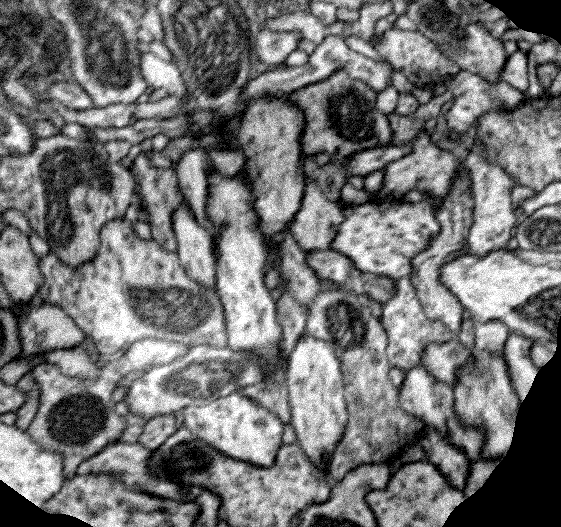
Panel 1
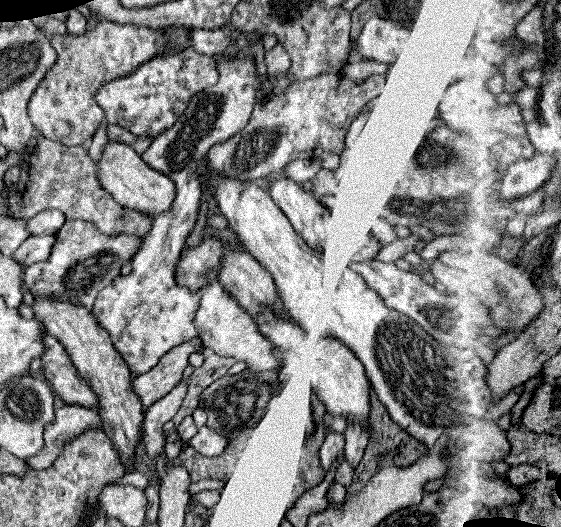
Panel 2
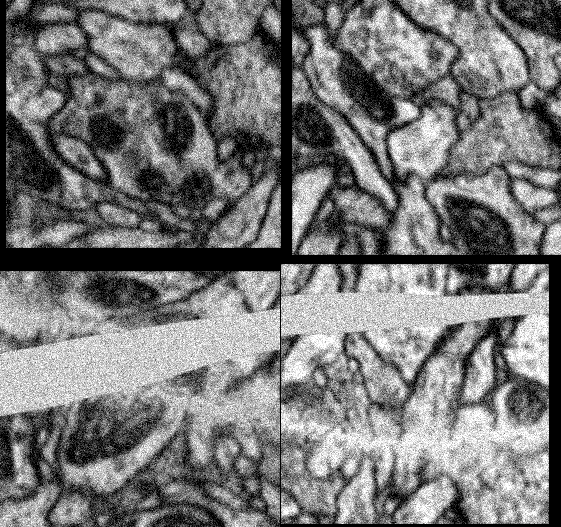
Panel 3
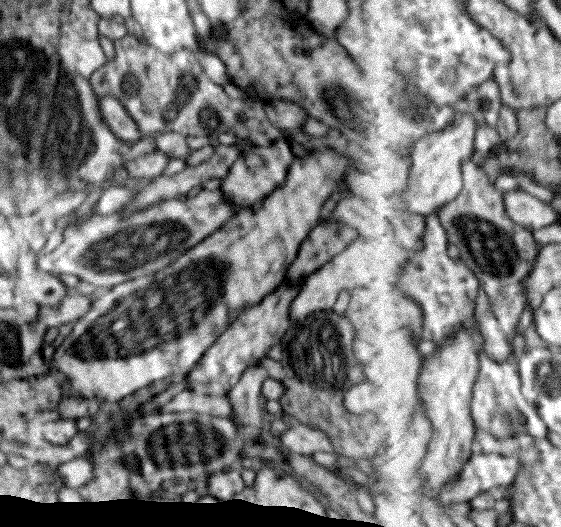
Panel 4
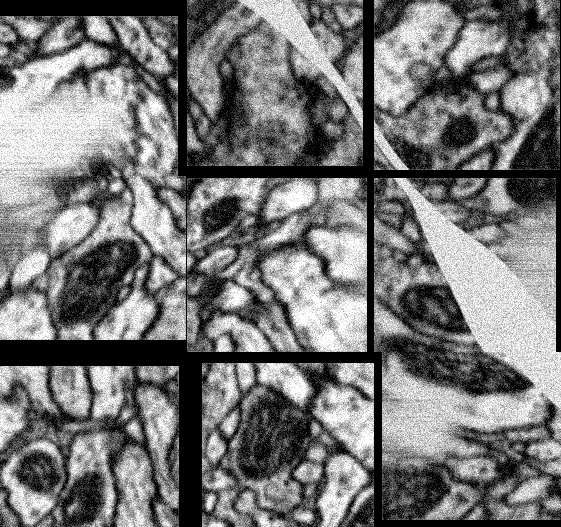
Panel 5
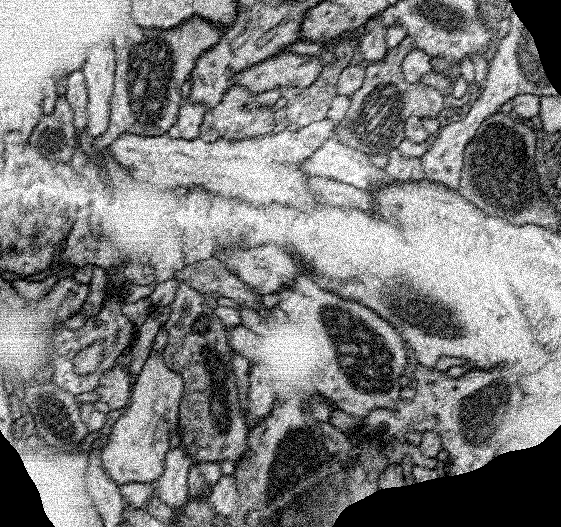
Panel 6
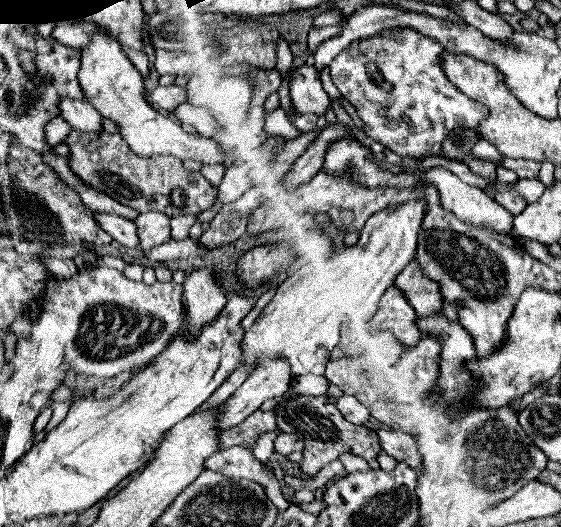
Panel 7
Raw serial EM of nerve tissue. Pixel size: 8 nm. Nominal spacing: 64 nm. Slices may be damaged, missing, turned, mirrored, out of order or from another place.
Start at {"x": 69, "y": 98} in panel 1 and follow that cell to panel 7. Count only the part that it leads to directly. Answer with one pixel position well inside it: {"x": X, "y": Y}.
{"x": 151, "y": 229}

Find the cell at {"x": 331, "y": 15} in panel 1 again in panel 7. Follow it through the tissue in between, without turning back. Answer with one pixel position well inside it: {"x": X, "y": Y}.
{"x": 286, "y": 443}

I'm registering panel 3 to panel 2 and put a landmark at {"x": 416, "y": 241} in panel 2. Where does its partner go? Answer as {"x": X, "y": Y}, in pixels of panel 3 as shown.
{"x": 173, "y": 223}

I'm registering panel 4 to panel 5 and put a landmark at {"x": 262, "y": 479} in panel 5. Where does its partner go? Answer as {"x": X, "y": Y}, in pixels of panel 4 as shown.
{"x": 325, "y": 395}

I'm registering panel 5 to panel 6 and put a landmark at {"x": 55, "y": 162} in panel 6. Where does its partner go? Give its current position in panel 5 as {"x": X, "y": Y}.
{"x": 110, "y": 165}

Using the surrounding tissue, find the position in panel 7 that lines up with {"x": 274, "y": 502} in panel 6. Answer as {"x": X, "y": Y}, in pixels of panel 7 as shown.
{"x": 7, "y": 181}

